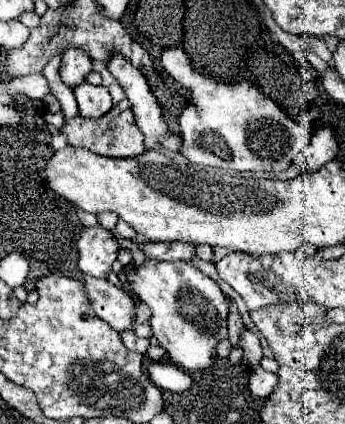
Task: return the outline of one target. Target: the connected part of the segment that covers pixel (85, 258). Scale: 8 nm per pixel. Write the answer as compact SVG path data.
M102 225L84 227L78 239L78 267L92 277L106 277L118 257L118 243L114 235Z

